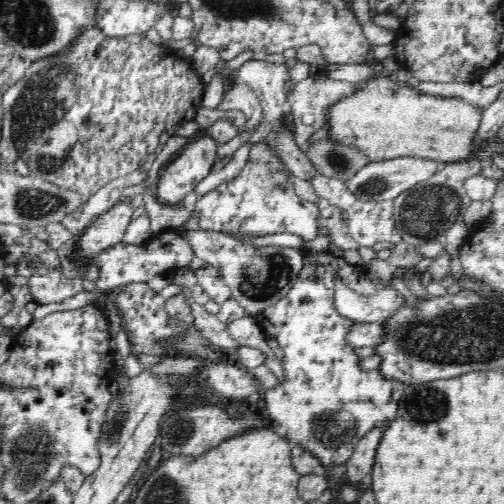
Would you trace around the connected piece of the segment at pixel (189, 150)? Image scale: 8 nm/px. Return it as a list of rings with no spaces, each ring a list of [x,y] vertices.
[[[206,134],[192,144],[186,144],[164,166],[153,193],[159,203],[180,202],[196,185],[208,176],[217,161],[217,141]]]

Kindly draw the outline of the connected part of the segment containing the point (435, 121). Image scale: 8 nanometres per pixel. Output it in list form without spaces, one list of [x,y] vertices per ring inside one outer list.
[[[384,75],[359,84],[354,94],[327,108],[327,138],[356,148],[370,161],[399,157],[429,159],[446,164],[474,160],[474,135],[484,108],[458,97],[422,94],[409,85]]]

